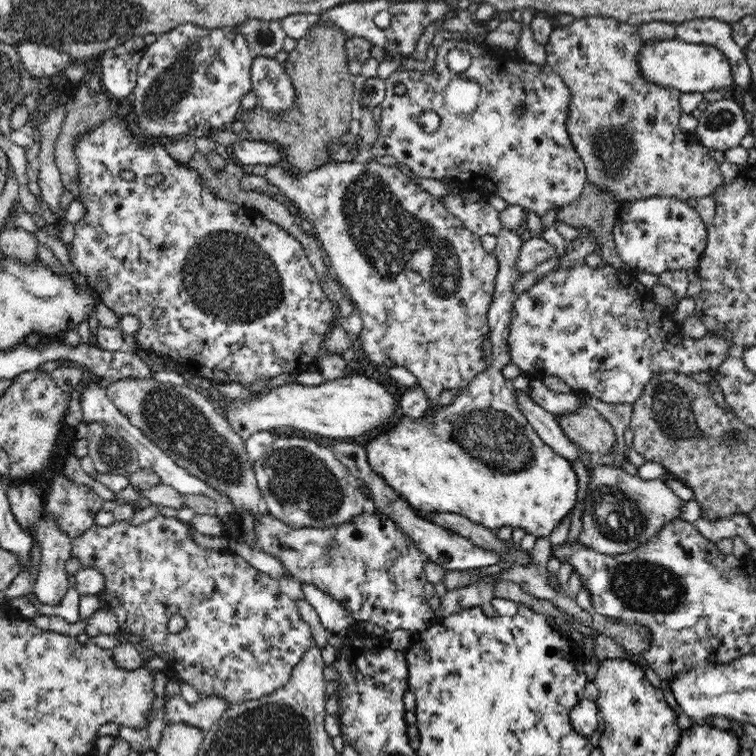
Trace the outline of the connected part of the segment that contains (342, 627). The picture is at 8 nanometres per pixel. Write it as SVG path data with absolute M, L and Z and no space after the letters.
M302 583L302 591L306 596L305 600L315 608L328 633L345 635L345 631L354 624L349 610L332 596L318 590L312 584Z

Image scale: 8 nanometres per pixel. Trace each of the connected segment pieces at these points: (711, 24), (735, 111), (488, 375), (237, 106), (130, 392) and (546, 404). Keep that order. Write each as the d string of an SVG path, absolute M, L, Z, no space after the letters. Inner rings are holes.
M711 19L686 20L676 25L678 39L692 44L715 46L731 64L732 77L742 93L751 92L752 74L742 47L732 38L731 25Z
M717 100L717 102L710 103L706 110L702 112L700 118L697 119L698 125L694 133L700 139L700 145L710 149L710 151L724 153L726 150L739 146L746 134L751 132L750 126L748 126L749 118L747 117L748 114L743 107L740 107L733 100Z
M504 227L496 234L496 238L497 244L493 252L499 269L493 299L487 312L493 362L463 387L448 405L438 404L431 415L428 409L418 420L403 415L394 426L367 440L363 447L366 449L371 469L416 510L452 512L492 530L510 526L513 529L523 528L526 534L534 534L536 538L548 537L553 529L560 526L561 520L576 504L578 478L571 462L543 443L518 407L514 391L506 386L502 370L510 367L510 352L506 339L510 330L511 310L518 297L512 286L522 276L518 271L516 258L523 242L514 231Z
M184 23L157 36L156 41L147 46L145 53L142 55L140 64L138 64L137 84L130 96L131 107L133 108L132 116L136 115L136 120L132 122L138 123L138 128L142 130L142 136L145 136L143 139L144 142L173 140L182 136L194 136L196 138L200 138L200 136L214 137L227 123L237 121L242 111L242 98L244 98L248 92L252 93L252 74L250 72L254 59L255 56L252 54L250 47L248 47L248 41L244 39L242 34L236 31L236 27L222 29L206 28L194 23Z
M120 379L104 384L110 401L159 446L178 466L229 496L236 510L261 515L264 508L253 467L248 461L245 439L214 408L207 395L194 387L172 385L156 379Z
M529 379L527 393L542 408L555 416L576 412L582 403L586 403L581 392L572 390L569 393L558 393L548 389L538 379Z

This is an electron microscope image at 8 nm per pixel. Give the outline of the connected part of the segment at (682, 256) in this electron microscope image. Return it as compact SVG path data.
M654 196L630 202L626 206L626 210L618 217L613 227L613 239L618 255L634 269L635 273L650 272L662 276L666 272L676 272L676 270L685 272L688 268L698 266L706 248L707 230L694 207L670 196Z

